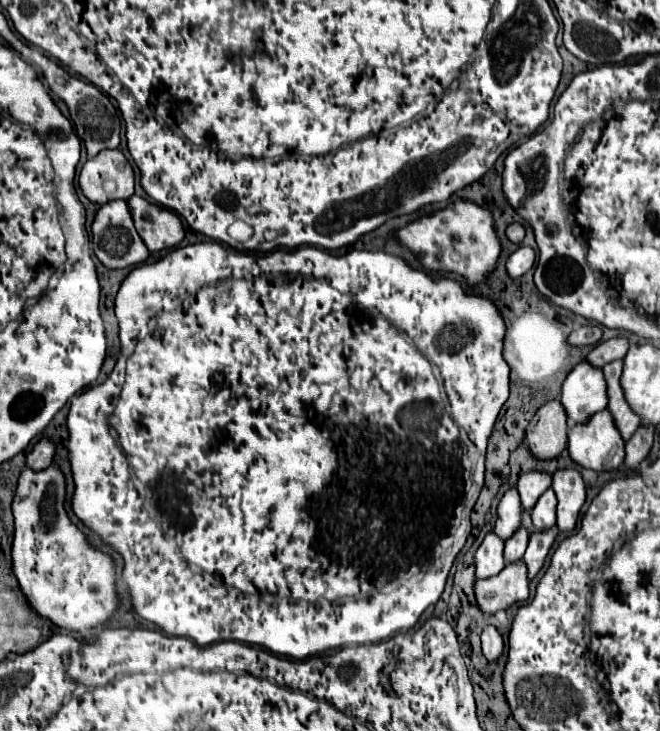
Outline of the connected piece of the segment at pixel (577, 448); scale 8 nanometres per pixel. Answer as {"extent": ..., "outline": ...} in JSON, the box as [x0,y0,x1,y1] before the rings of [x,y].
{"extent":[568,411,626,469],"outline":[[[610,411],[590,415],[590,423],[576,423],[568,433],[570,457],[588,469],[616,469],[624,463],[626,441],[618,435]]]}

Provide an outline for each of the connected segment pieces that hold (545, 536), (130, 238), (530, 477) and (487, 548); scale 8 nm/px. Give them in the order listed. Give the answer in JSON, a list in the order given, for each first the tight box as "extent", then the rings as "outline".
[{"extent":[524,525,558,579],"outline":[[[556,525],[550,527],[548,531],[534,531],[534,533],[530,535],[530,543],[528,543],[528,549],[526,549],[526,553],[524,553],[524,559],[526,559],[526,565],[528,565],[528,577],[530,577],[530,579],[532,579],[532,577],[540,571],[540,567],[544,565],[544,559],[546,559],[550,547],[552,547],[556,535],[558,535]]]},{"extent":[92,201,150,269],"outline":[[[110,201],[100,207],[92,223],[92,251],[108,269],[122,269],[146,261],[150,251],[136,233],[134,219],[130,215],[130,207],[126,201]]]},{"extent":[518,471,552,509],"outline":[[[544,471],[524,473],[518,479],[518,493],[520,493],[520,499],[522,499],[522,507],[524,509],[534,507],[534,503],[538,501],[538,497],[546,489],[550,489],[550,483],[552,483],[552,475],[550,473],[544,473]]]},{"extent":[476,531,506,579],"outline":[[[490,531],[484,537],[482,545],[476,551],[476,577],[478,579],[498,575],[504,569],[506,561],[502,555],[502,547],[504,547],[504,541],[498,539],[498,535],[494,535],[494,531]]]}]

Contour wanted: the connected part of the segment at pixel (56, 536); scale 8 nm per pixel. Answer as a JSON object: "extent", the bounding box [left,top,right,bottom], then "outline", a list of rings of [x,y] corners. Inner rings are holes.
{"extent":[12,463,120,641],"outline":[[[56,463],[42,471],[26,467],[20,473],[12,501],[12,569],[22,595],[30,599],[30,607],[34,607],[38,615],[52,621],[56,627],[78,633],[84,641],[90,641],[98,629],[106,627],[120,607],[116,591],[116,563],[108,553],[98,551],[72,523],[64,503],[66,477]]]}

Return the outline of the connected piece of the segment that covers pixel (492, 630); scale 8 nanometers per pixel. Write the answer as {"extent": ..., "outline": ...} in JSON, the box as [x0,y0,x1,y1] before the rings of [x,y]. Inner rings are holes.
{"extent":[482,625,504,661],"outline":[[[488,625],[484,627],[482,631],[482,651],[486,655],[488,661],[494,661],[502,655],[502,649],[504,649],[504,641],[502,641],[502,635],[498,633],[496,627]]]}

